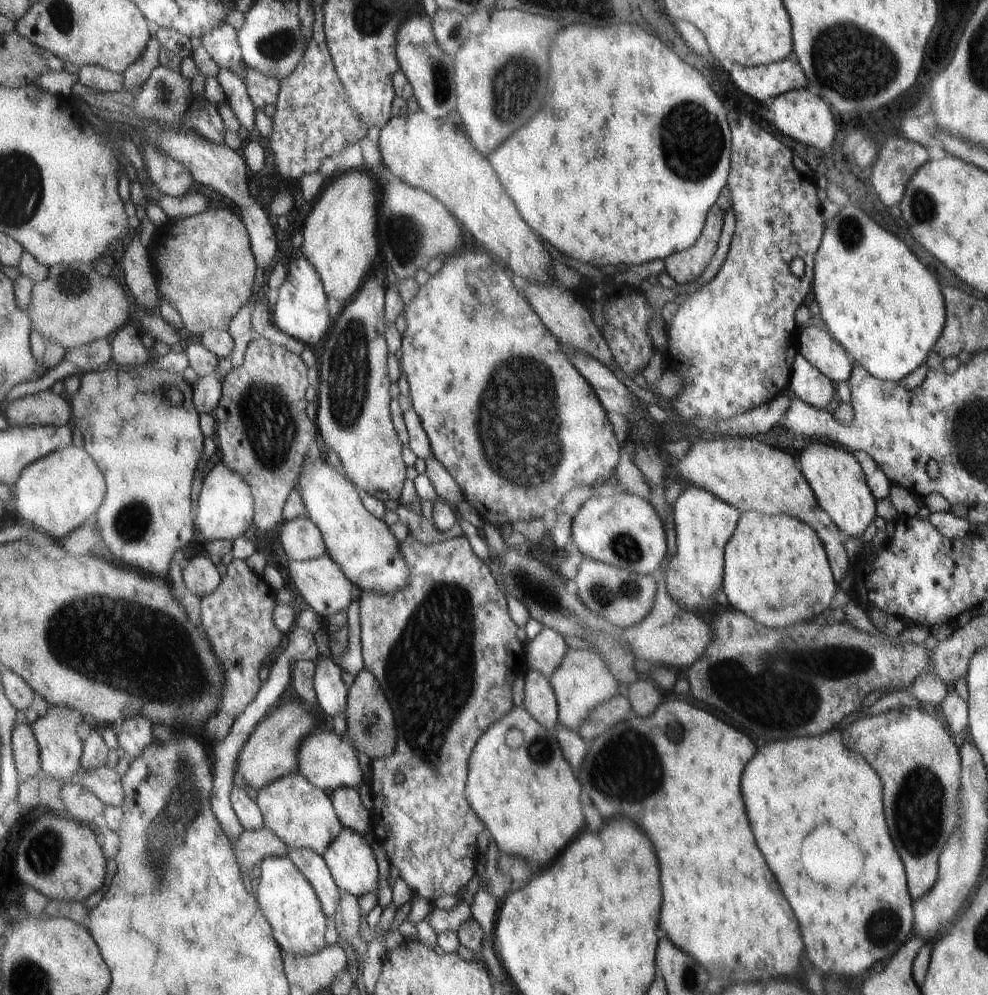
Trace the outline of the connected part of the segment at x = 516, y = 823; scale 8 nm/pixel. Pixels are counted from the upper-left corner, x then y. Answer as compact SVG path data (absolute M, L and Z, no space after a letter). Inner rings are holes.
M515 707L508 716L506 716L501 722L498 722L488 733L484 735L477 749L474 752L471 760L471 778L469 781L469 802L473 804L474 810L481 816L482 821L486 822L487 828L495 838L497 845L499 846L501 854L515 854L520 857L524 857L530 862L534 863L534 860L542 862L542 864L552 864L558 856L562 855L568 849L568 846L582 834L582 830L586 828L586 816L582 812L582 784L580 780L576 778L574 774L573 764L564 756L565 752L560 746L560 742L557 740L556 734L552 734L549 729L546 729L526 708ZM512 730L520 730L524 735L525 742L520 748L514 750L510 744L508 744L508 734Z

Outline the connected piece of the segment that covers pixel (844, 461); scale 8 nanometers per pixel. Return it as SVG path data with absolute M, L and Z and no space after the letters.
M808 442L802 456L800 456L800 471L804 479L808 482L818 505L828 514L834 525L844 534L845 537L854 539L864 538L864 533L868 526L875 522L877 518L875 503L877 502L872 492L867 488L865 477L858 462L852 453L837 448L838 446L828 446L820 442Z

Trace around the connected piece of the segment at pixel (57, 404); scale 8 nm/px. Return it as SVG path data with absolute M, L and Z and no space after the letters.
M51 389L28 395L7 405L11 427L62 427L72 420L73 406Z

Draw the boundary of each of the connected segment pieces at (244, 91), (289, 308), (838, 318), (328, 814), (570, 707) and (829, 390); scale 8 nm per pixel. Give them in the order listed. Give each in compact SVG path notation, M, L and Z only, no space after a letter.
M220 70L219 82L227 93L230 106L241 126L250 131L253 136L256 134L256 110L257 107L249 94L249 88L238 76L226 70Z
M294 253L289 264L287 282L280 290L279 300L274 308L274 322L296 340L303 341L307 346L313 346L328 337L334 326L335 321L330 318L328 302L330 302L330 296L327 294L318 270L306 256Z
M846 206L840 209L840 212L832 218L832 221L824 225L823 236L813 262L813 282L811 289L814 292L815 300L820 307L820 314L822 315L819 322L856 364L861 365L876 379L898 383L903 378L912 374L921 364L927 362L928 353L933 350L934 344L938 341L945 324L945 305L942 294L940 294L940 288L938 288L938 282L916 260L916 256L904 246L904 242L900 242L898 238L894 238L892 234L888 234L886 230L877 224L876 219L868 218L858 206Z
M300 772L262 788L257 802L264 814L267 828L290 848L311 849L325 856L346 828L333 798Z
M569 648L561 668L558 668L552 676L551 682L561 707L561 723L578 732L600 704L610 702L620 694L618 692L620 680L614 676L614 672L603 662L597 652L592 650Z
M800 354L791 368L788 390L799 400L822 410L830 404L834 396L833 383Z

